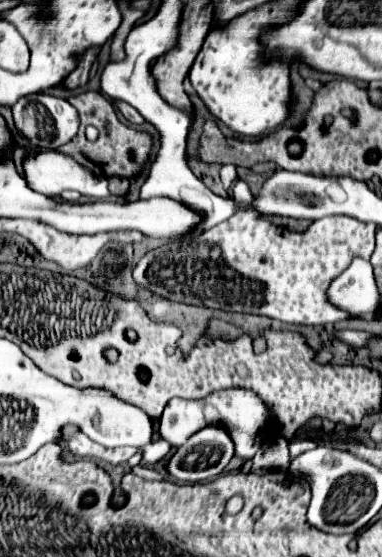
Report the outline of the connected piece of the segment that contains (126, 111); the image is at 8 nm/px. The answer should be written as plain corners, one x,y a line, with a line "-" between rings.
113,99
113,105
121,111
121,115
129,121
129,123
133,123
133,125
141,125
145,119
139,115
139,111
137,109
133,109
129,103
125,103
125,101
121,101
121,99

